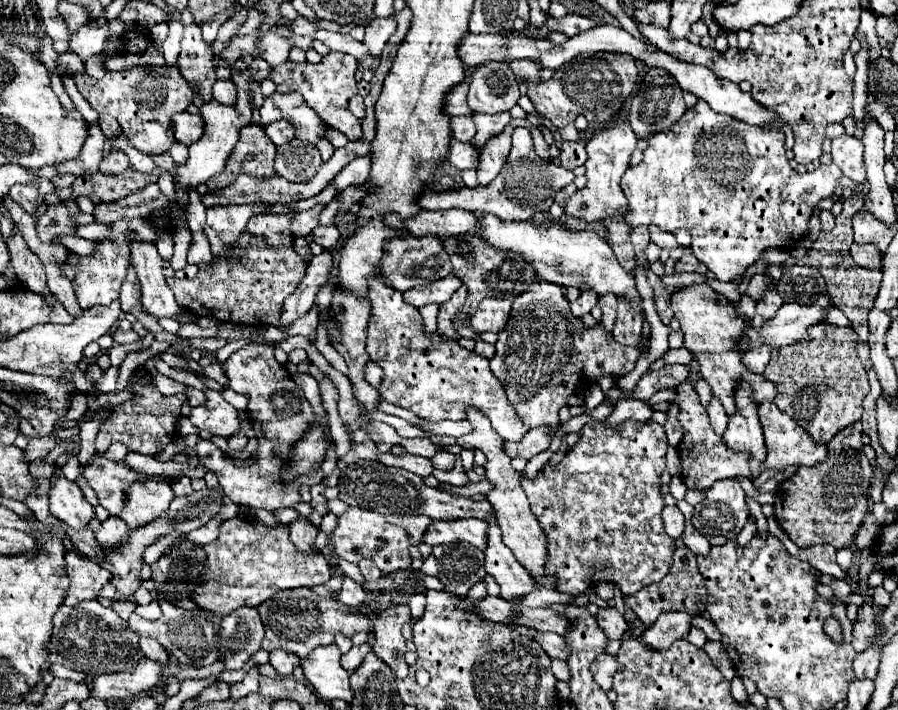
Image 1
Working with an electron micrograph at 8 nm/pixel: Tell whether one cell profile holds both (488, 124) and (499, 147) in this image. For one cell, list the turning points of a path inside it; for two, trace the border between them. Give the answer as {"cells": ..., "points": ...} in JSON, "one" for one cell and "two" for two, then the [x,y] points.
{"cells":"two","points":[[480,150],[484,148],[484,145],[494,135],[502,133],[510,124]]}

